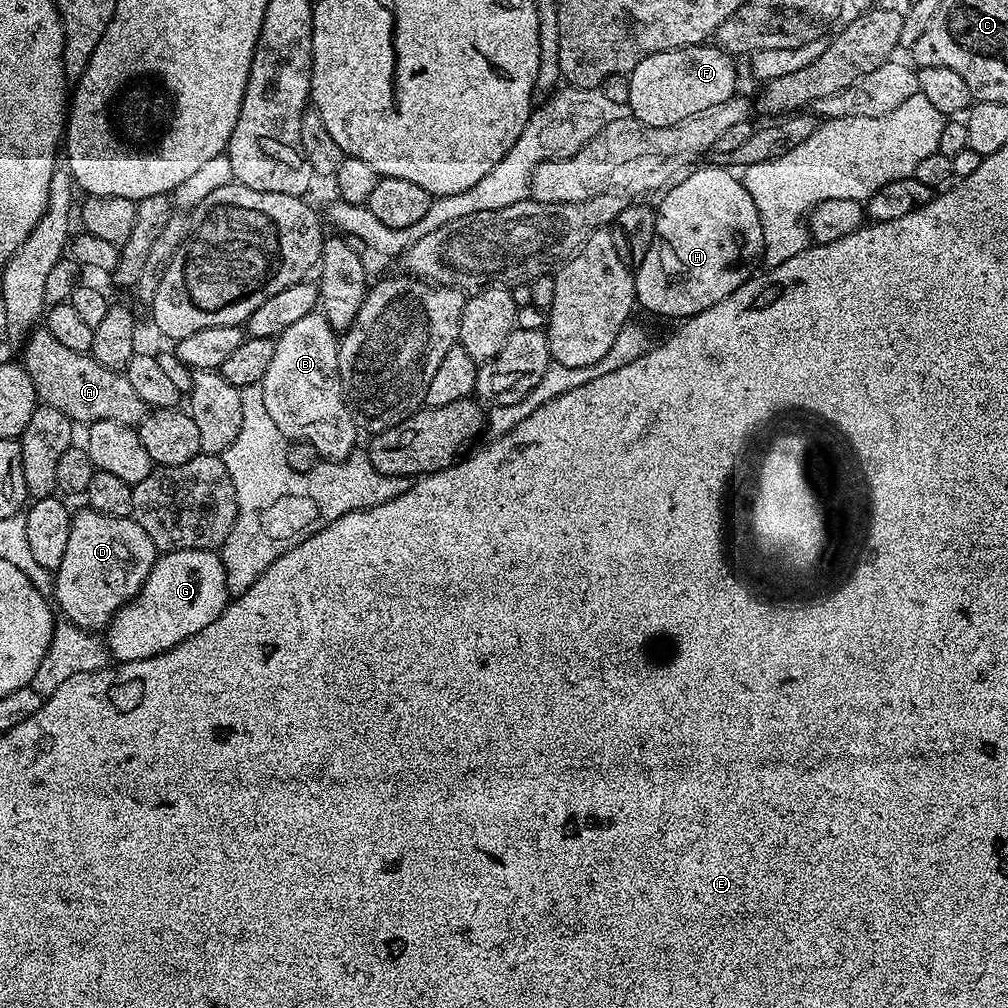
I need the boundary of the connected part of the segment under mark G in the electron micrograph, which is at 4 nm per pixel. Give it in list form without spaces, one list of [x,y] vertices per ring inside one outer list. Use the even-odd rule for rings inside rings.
[[[195,548],[194,550],[174,550],[157,555],[140,593],[129,604],[122,605],[108,623],[106,643],[111,659],[116,662],[134,662],[142,658],[154,658],[178,646],[186,638],[198,634],[198,630],[206,630],[206,626],[210,626],[214,618],[223,614],[229,602],[230,593],[226,582],[226,570],[215,551]]]

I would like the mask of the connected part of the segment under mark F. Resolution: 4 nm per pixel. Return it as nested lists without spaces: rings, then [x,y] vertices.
[[[708,42],[650,54],[650,58],[642,58],[628,76],[628,111],[646,126],[655,128],[694,118],[694,114],[702,114],[702,110],[710,110],[710,106],[718,106],[737,95],[736,68],[732,63],[729,53]]]

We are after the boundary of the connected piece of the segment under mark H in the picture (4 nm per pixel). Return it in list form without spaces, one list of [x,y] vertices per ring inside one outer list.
[[[697,167],[695,170],[689,171],[683,178],[677,179],[663,193],[665,196],[661,198],[660,204],[658,203],[658,207],[656,208],[656,233],[654,234],[654,242],[650,246],[650,250],[646,250],[646,258],[634,272],[637,305],[641,309],[644,307],[646,311],[653,312],[656,316],[680,316],[679,318],[687,318],[696,316],[699,312],[711,310],[714,302],[727,301],[728,296],[734,294],[734,290],[738,290],[738,286],[742,286],[744,281],[749,279],[750,273],[753,271],[753,269],[751,270],[752,263],[755,260],[757,263],[761,259],[764,251],[762,222],[758,222],[758,209],[754,206],[754,198],[750,198],[750,194],[746,194],[746,186],[744,185],[743,179],[739,175],[731,176],[724,168],[699,168]]]

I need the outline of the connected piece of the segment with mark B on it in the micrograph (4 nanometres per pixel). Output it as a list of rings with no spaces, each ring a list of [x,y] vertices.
[[[317,310],[306,314],[306,318],[302,318],[301,321],[294,322],[294,326],[290,326],[290,330],[275,337],[275,341],[274,362],[270,362],[262,381],[262,399],[266,401],[266,414],[274,418],[274,426],[278,426],[280,433],[289,441],[301,440],[314,446],[317,457],[328,462],[346,459],[357,447],[358,425],[352,419],[352,413],[344,401],[344,391],[340,385],[338,366],[340,345],[337,333],[328,324],[323,311]]]

